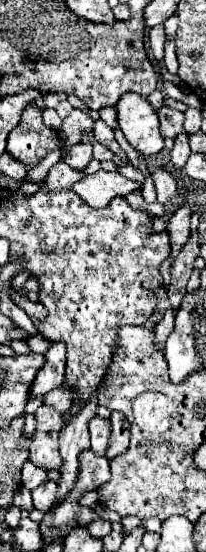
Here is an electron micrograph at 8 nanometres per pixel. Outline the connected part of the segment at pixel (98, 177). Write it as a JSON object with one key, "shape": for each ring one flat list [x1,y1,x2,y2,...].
{"shape":[[98,170,90,176,84,176,82,182,72,188,90,208,104,208,112,198,126,196,134,190,142,190,140,182,132,182,118,172]]}

